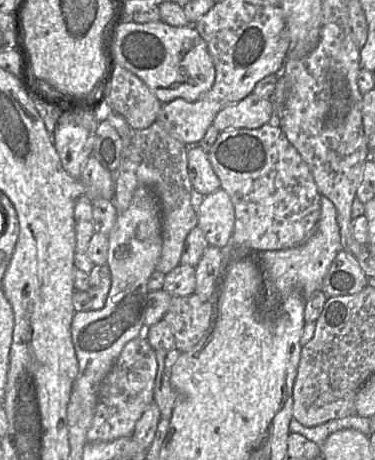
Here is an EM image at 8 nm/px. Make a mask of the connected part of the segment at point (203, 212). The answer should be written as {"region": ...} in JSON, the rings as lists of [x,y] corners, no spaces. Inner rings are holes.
{"region":[[[219,189],[205,195],[196,211],[197,226],[204,232],[210,246],[225,248],[230,244],[235,225],[235,210],[226,191]]]}

